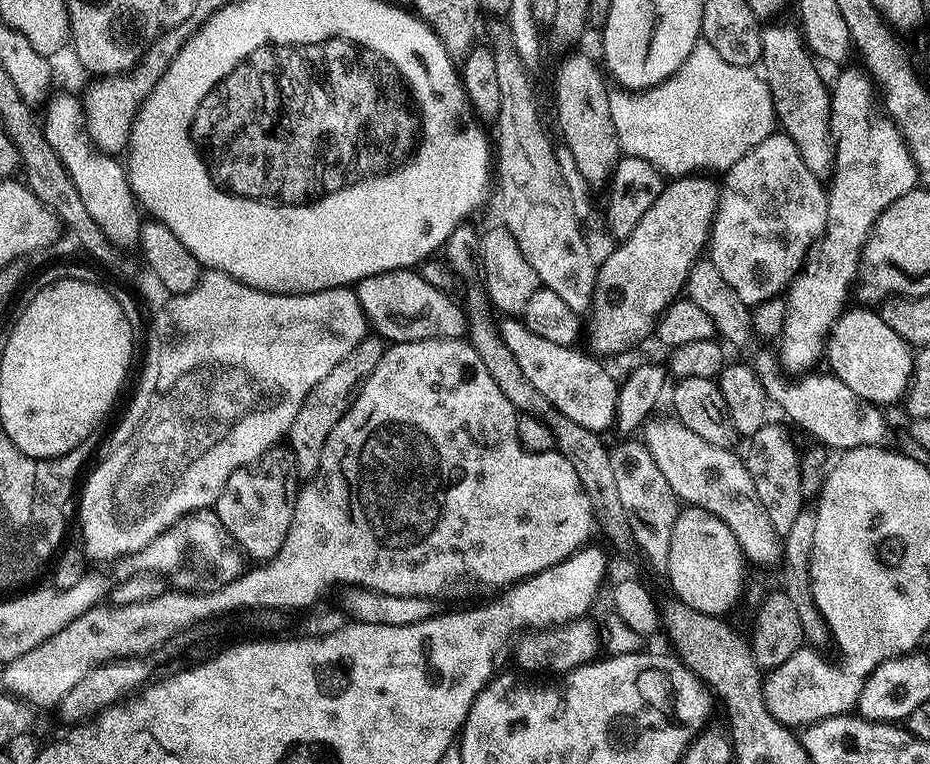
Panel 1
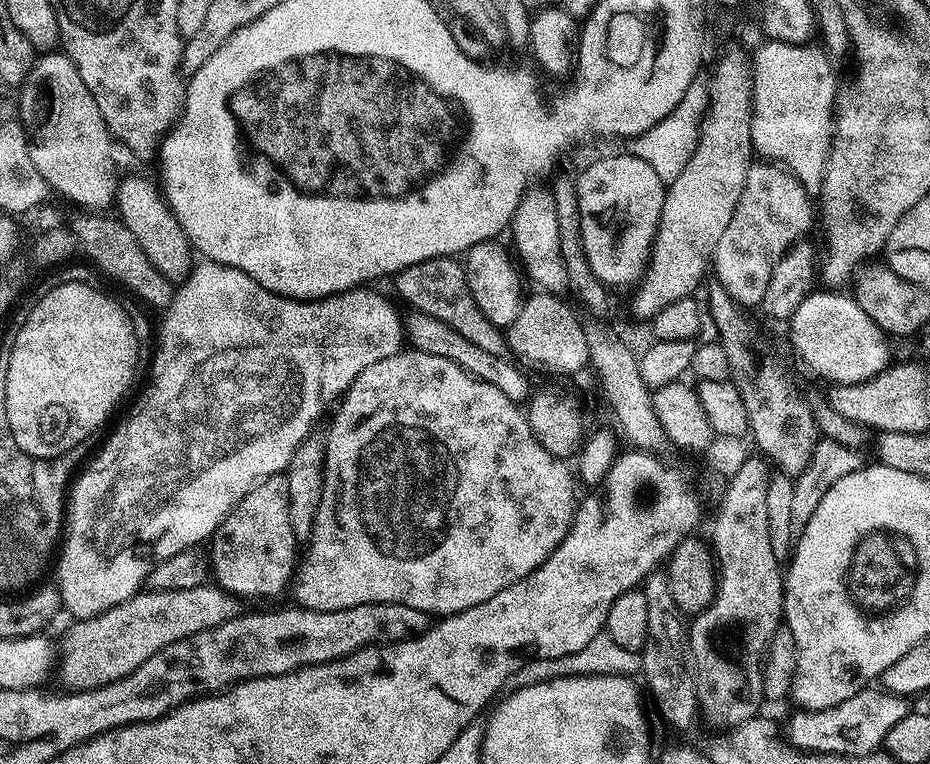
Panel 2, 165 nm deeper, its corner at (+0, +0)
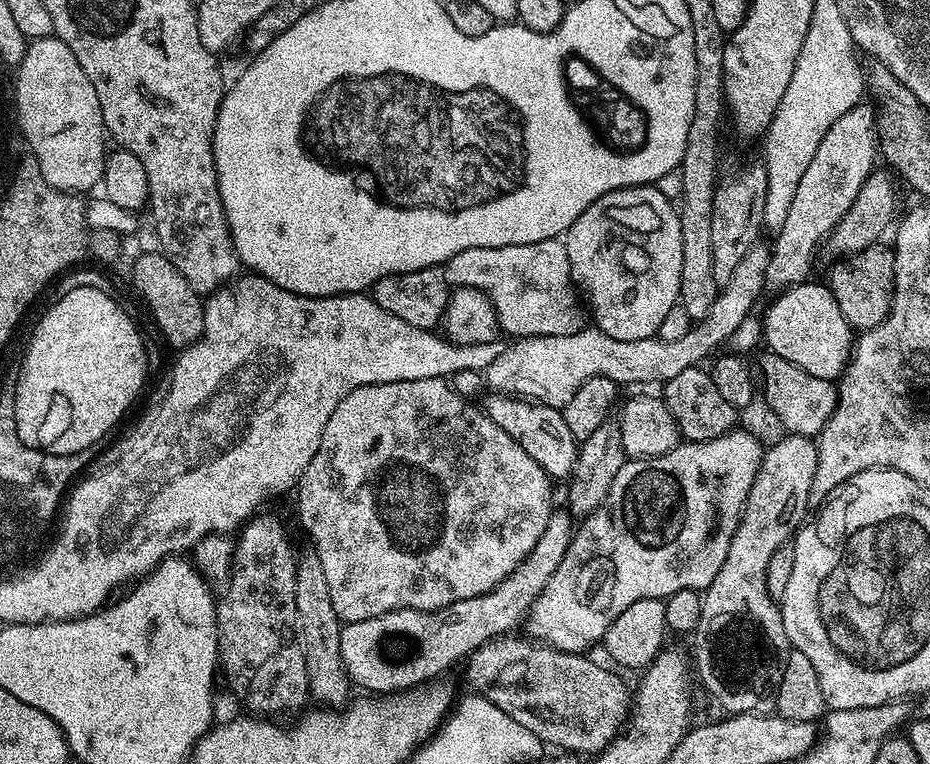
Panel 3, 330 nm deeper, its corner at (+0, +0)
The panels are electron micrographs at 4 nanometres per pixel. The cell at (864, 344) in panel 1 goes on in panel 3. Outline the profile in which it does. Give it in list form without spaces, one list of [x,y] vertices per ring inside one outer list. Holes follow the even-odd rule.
[[[805,282],[796,287],[787,289],[775,297],[776,300],[768,308],[768,313],[763,313],[764,325],[763,343],[767,351],[772,352],[778,358],[786,358],[794,366],[806,370],[806,374],[814,374],[814,378],[839,381],[843,377],[844,370],[848,366],[848,358],[854,347],[854,329],[846,322],[842,310],[838,310],[838,302],[834,294],[823,283],[812,284]]]

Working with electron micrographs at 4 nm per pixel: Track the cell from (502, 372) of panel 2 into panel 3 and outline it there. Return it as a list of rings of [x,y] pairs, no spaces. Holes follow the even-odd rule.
[[[488,394],[483,397],[482,411],[489,416],[553,481],[567,481],[573,475],[573,468],[577,462],[578,442],[574,434],[570,434],[570,426],[566,426],[566,418],[563,411],[558,408],[545,408],[543,404],[538,404],[530,400],[521,400],[514,396],[503,394]]]

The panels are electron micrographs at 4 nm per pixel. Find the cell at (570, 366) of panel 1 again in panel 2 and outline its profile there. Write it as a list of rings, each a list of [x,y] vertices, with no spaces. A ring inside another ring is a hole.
[[[451,256],[430,258],[426,262],[418,262],[414,266],[406,266],[401,272],[395,273],[396,292],[409,305],[409,309],[436,318],[438,322],[446,322],[450,330],[458,330],[466,342],[474,342],[481,350],[493,351],[492,335],[497,335],[498,329],[478,310],[478,302],[468,289],[468,279],[464,273],[463,263]]]

